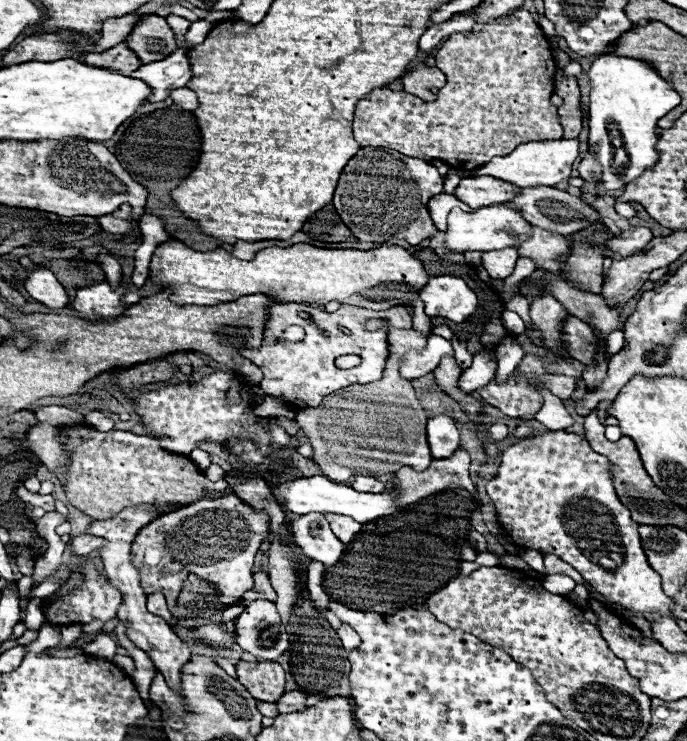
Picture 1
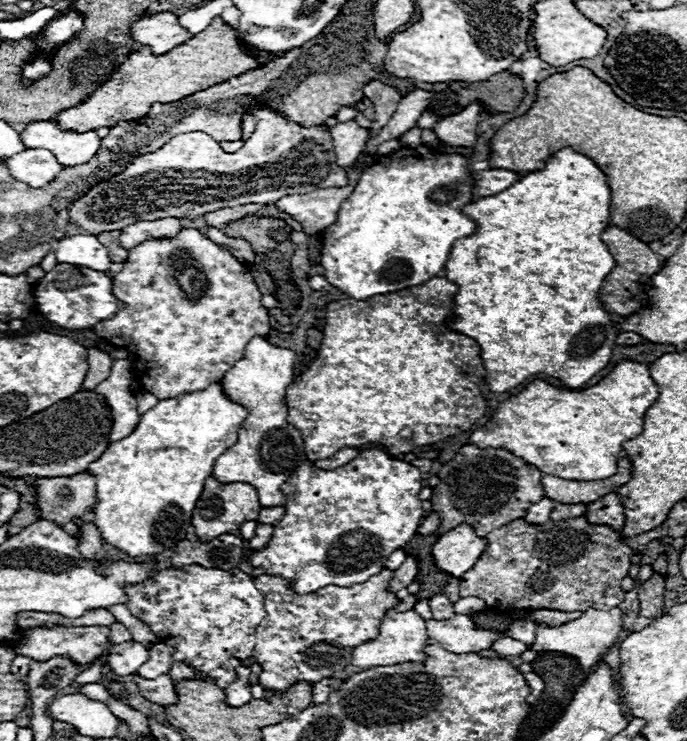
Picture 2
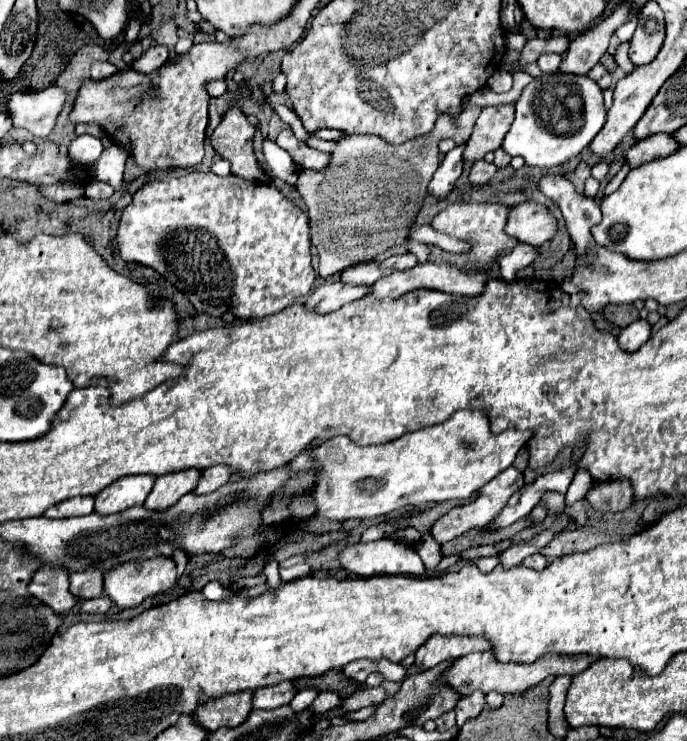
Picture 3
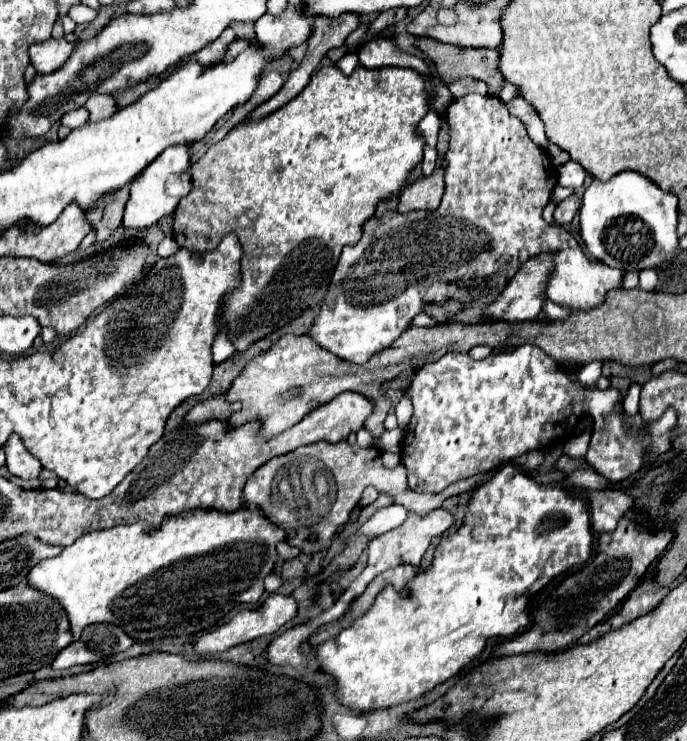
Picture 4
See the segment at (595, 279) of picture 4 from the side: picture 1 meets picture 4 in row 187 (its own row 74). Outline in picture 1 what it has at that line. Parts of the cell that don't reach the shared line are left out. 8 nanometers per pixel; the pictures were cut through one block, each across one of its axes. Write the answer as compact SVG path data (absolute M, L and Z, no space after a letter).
M516 10L502 20L474 26L474 36L470 38L454 34L436 52L434 60L448 78L446 86L438 92L436 102L424 102L406 92L392 92L390 88L376 88L368 98L358 102L354 112L354 138L360 146L390 148L422 160L436 158L452 168L480 168L494 156L510 154L518 144L532 140L560 140L564 136L556 106L550 104L558 66L542 28L534 22L530 12Z

